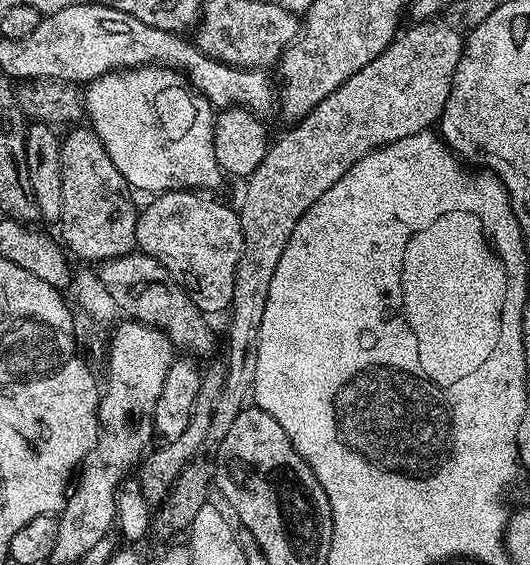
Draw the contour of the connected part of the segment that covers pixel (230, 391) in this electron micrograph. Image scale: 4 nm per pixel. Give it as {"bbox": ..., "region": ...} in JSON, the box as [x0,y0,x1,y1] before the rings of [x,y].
{"bbox":[151,20,465,538],"region":[[[421,20],[409,31],[398,33],[393,43],[382,54],[375,56],[371,64],[359,68],[351,80],[347,80],[331,96],[319,100],[315,108],[300,122],[290,125],[289,131],[281,139],[274,141],[263,156],[259,168],[249,175],[244,183],[245,195],[241,198],[239,213],[241,216],[241,231],[243,232],[243,252],[239,256],[239,264],[235,268],[235,292],[231,296],[231,304],[227,311],[229,336],[229,351],[223,354],[226,366],[226,379],[223,380],[222,391],[214,402],[211,410],[211,424],[208,425],[206,439],[202,447],[179,472],[173,486],[159,502],[151,514],[152,537],[169,538],[172,534],[188,531],[191,520],[210,501],[211,483],[213,482],[213,460],[231,424],[235,424],[235,416],[250,405],[253,397],[253,381],[255,380],[255,360],[257,359],[257,341],[259,328],[263,324],[263,308],[267,306],[267,292],[271,286],[271,276],[275,274],[275,264],[279,264],[279,256],[283,256],[283,248],[287,248],[287,240],[291,240],[291,232],[295,224],[306,212],[335,184],[335,180],[344,178],[352,171],[360,158],[367,156],[372,150],[391,144],[395,140],[403,140],[403,136],[415,136],[419,132],[429,130],[440,119],[445,111],[447,100],[451,96],[453,77],[461,59],[461,50],[465,46],[465,38],[456,30],[452,21]]]}

